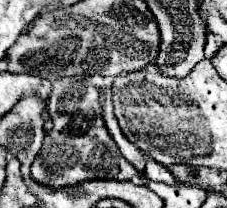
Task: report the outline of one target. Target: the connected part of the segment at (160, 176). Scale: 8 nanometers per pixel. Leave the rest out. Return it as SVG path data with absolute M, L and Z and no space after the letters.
M149 160L149 164L146 164L145 178L147 178L147 180L153 180L153 182L173 184L173 178L169 178L167 168L163 168L163 166L161 166L159 162L155 162L155 160Z

